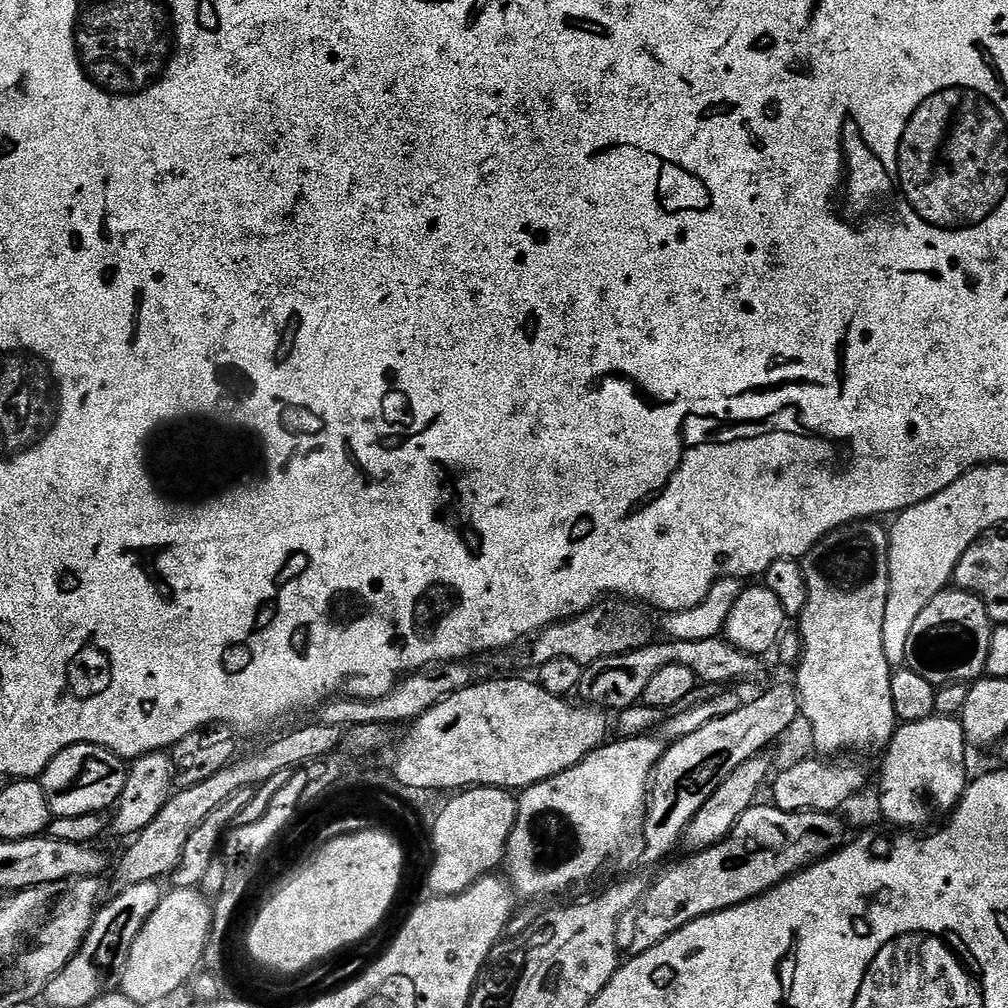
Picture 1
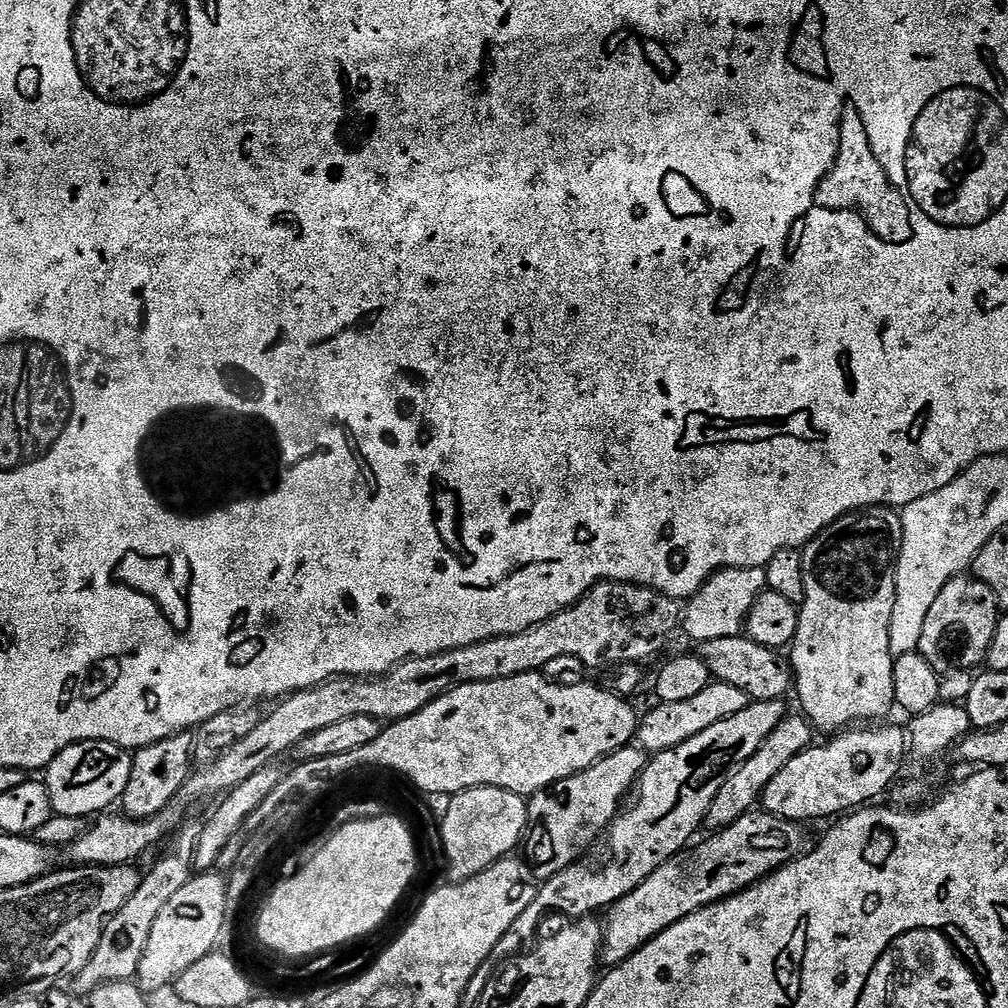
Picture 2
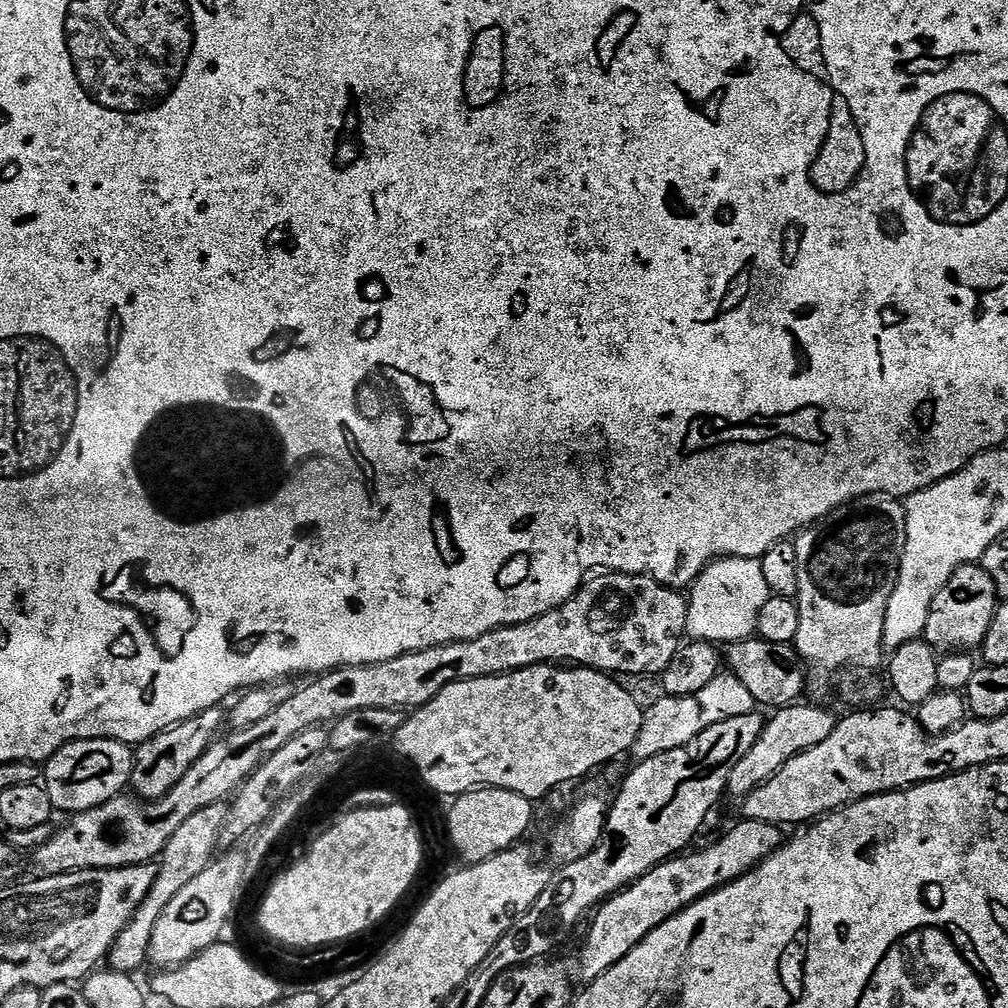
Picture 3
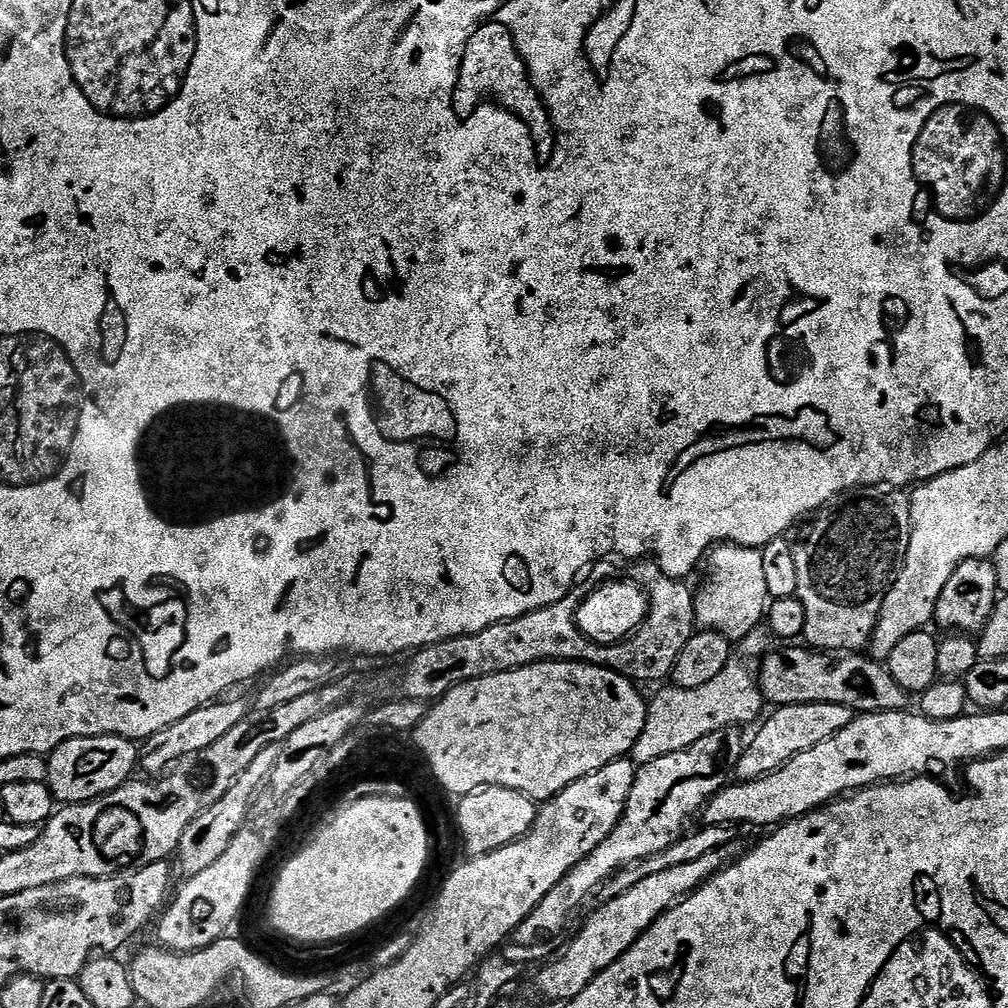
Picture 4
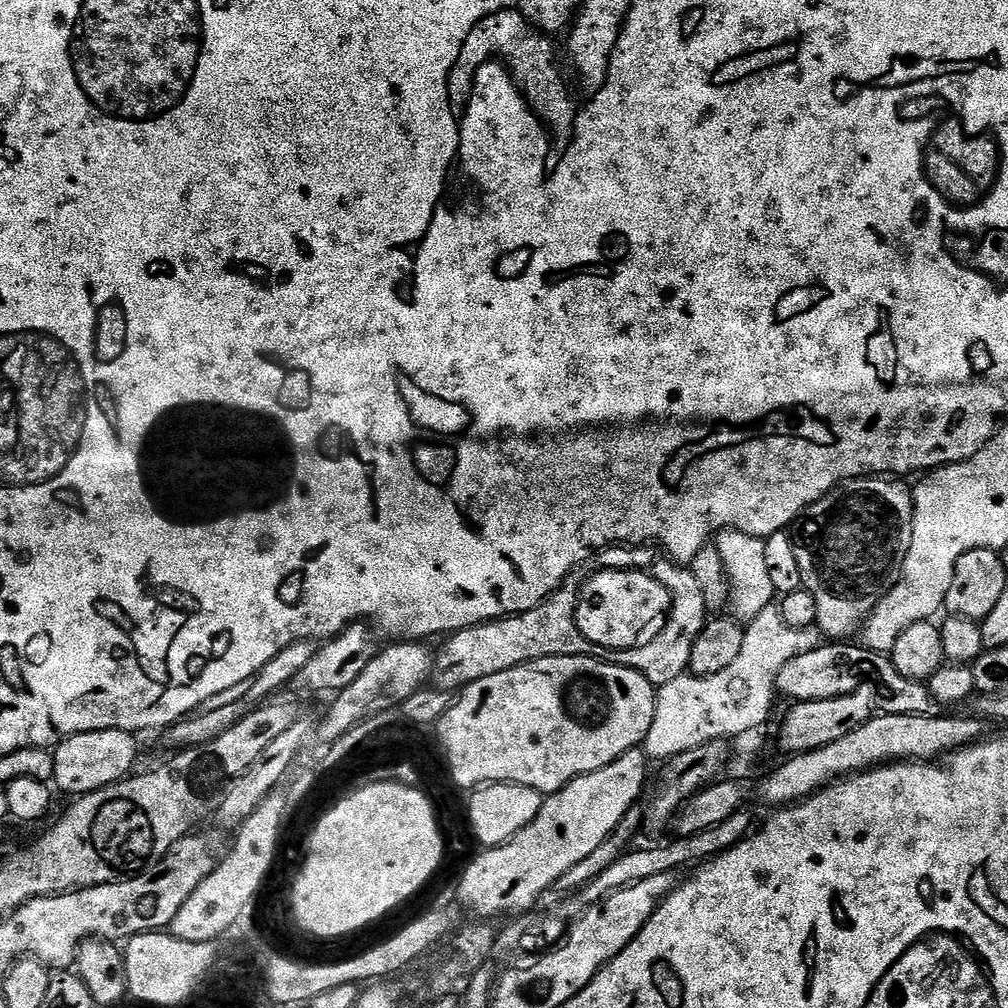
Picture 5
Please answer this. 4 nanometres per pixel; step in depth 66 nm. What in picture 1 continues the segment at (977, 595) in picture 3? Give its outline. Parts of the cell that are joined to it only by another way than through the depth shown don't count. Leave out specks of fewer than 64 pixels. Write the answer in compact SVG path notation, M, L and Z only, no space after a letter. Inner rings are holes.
M949 586L943 592L939 592L918 614L913 628L910 629L910 639L906 642L906 658L904 664L914 674L922 674L926 682L937 686L946 684L966 684L981 679L986 673L986 654L990 654L990 634L994 627L994 621L990 618L988 608L975 592L963 592L961 588Z

